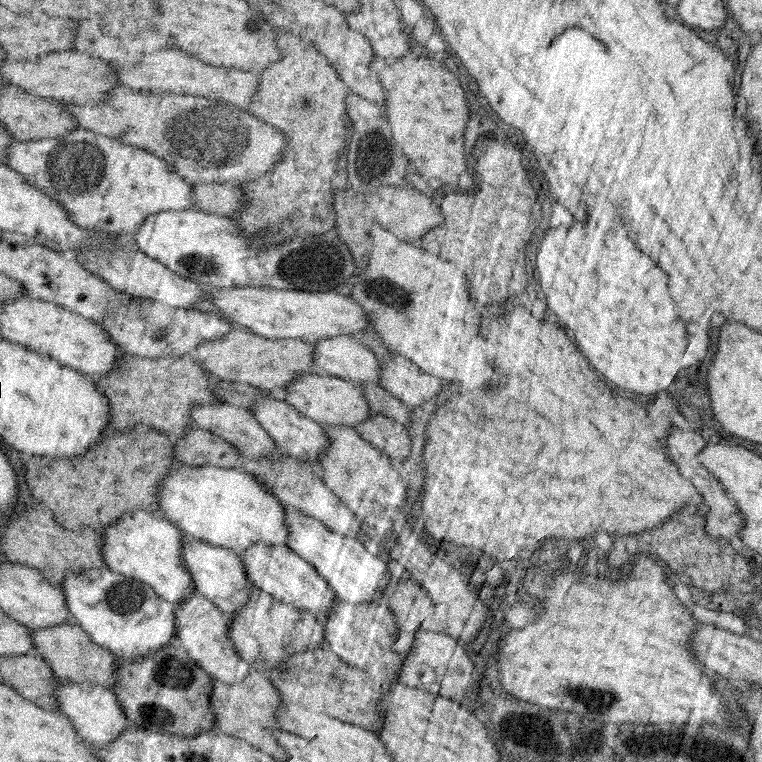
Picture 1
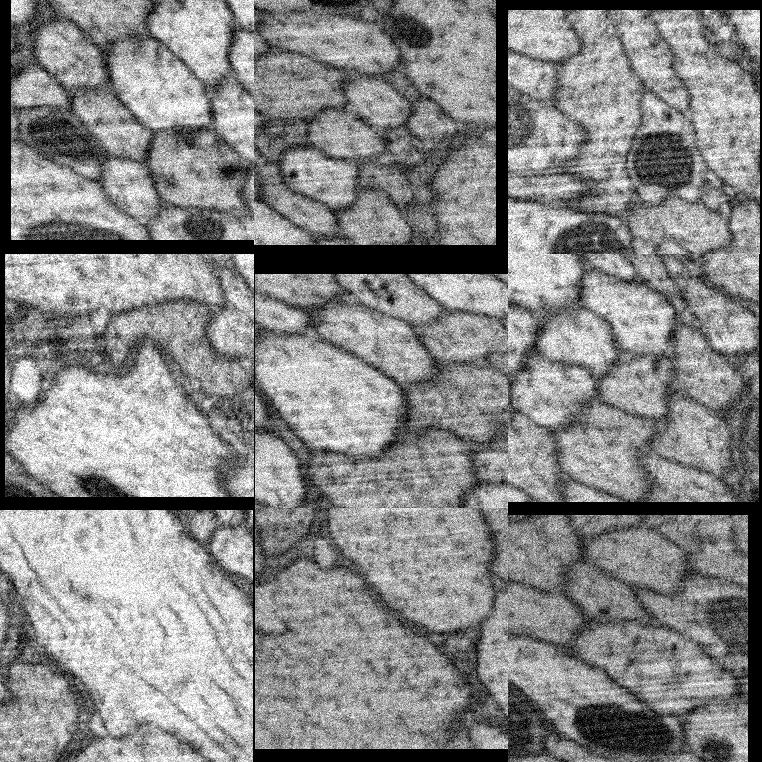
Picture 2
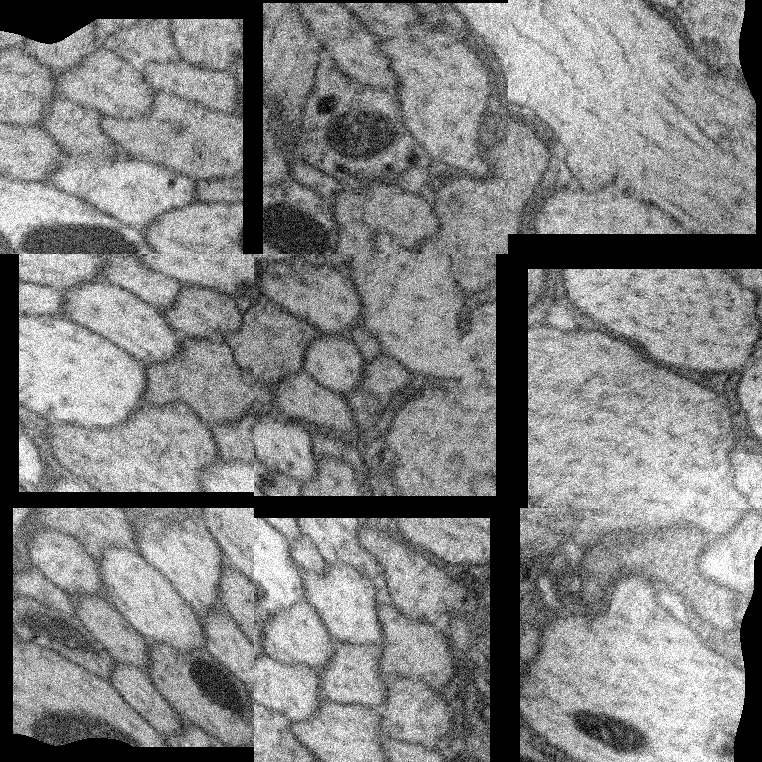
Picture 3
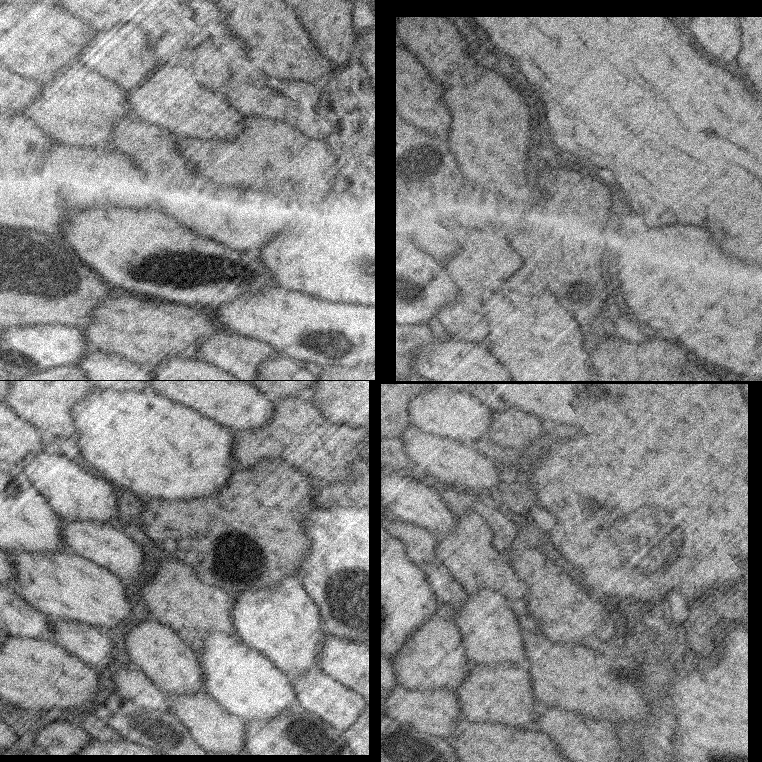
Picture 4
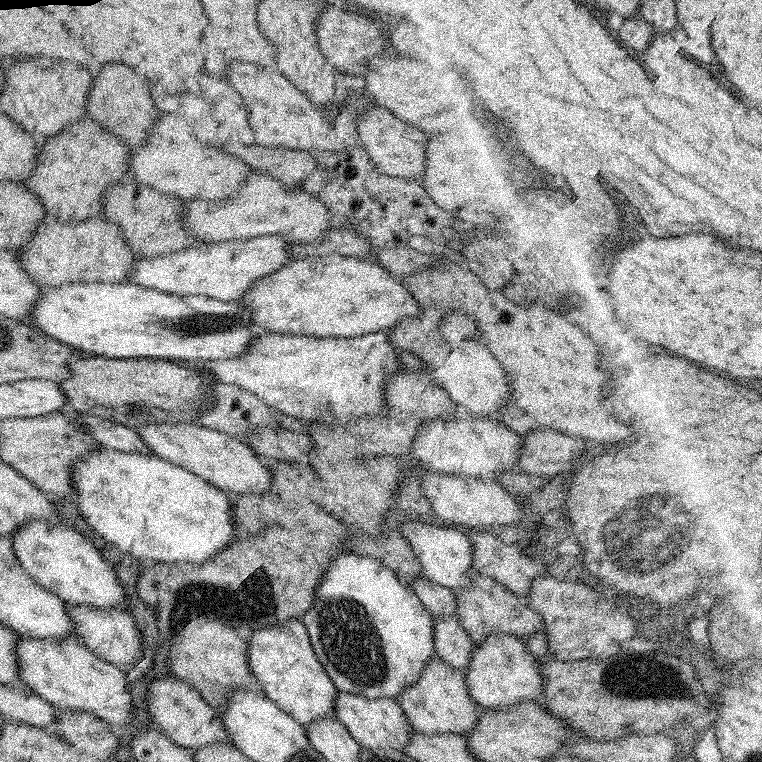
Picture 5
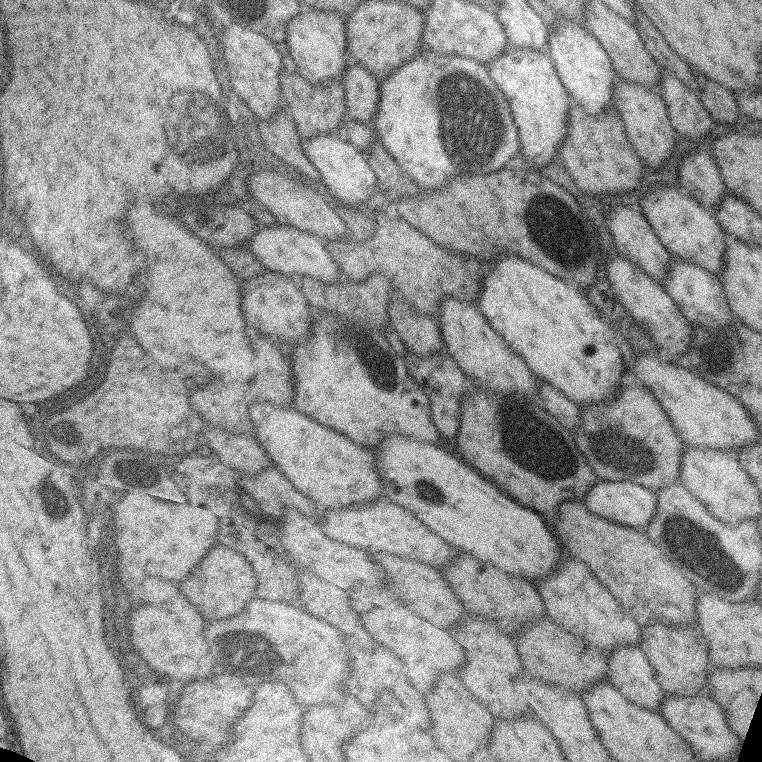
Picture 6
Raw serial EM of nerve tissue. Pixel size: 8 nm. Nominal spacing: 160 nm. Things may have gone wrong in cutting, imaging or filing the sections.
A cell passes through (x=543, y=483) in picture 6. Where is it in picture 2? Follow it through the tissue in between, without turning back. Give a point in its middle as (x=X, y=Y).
(x=303, y=284)

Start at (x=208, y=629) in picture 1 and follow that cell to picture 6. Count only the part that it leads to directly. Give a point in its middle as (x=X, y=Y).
(x=525, y=27)

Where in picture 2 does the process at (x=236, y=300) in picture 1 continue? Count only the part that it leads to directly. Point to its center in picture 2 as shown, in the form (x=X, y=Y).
(x=345, y=43)

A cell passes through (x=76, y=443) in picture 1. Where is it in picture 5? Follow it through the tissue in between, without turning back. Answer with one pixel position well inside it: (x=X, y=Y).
(x=142, y=501)

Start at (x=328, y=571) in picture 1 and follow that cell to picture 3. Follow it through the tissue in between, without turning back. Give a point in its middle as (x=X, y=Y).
(x=347, y=603)

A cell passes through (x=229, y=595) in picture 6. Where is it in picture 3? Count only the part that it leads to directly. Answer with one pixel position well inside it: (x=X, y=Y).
(x=350, y=47)

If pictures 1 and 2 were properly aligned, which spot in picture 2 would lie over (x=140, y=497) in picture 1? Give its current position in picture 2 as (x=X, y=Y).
(x=401, y=487)

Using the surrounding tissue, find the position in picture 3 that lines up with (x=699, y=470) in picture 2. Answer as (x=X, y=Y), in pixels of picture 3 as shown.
(x=386, y=730)

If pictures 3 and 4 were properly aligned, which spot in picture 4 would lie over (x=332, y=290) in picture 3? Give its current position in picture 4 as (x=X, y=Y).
(x=442, y=346)

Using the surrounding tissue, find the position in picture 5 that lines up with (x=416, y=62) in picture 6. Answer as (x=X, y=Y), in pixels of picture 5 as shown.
(x=429, y=699)

